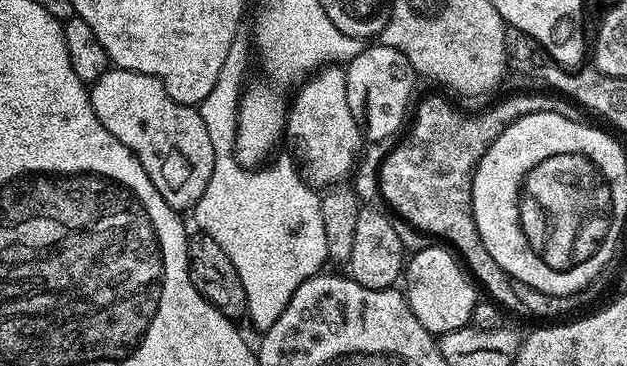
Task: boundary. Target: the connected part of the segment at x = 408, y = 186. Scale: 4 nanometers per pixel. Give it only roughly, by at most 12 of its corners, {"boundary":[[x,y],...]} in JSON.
{"boundary":[[510,92],[482,113],[418,100],[379,170],[380,200],[419,232],[477,245],[473,171],[523,115],[586,110]]}

